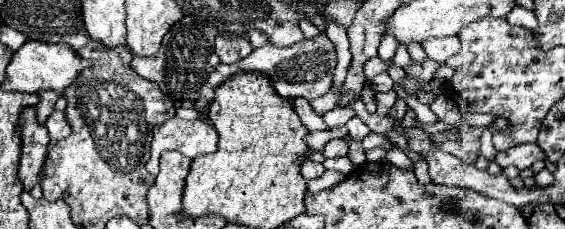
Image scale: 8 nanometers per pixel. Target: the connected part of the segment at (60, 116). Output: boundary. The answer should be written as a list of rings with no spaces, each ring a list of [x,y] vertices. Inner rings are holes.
[[[53,110],[45,124],[47,124],[47,128],[49,128],[49,138],[55,140],[55,142],[57,142],[57,140],[63,140],[63,138],[71,132],[69,124],[65,122],[65,114],[63,114],[61,110]]]

